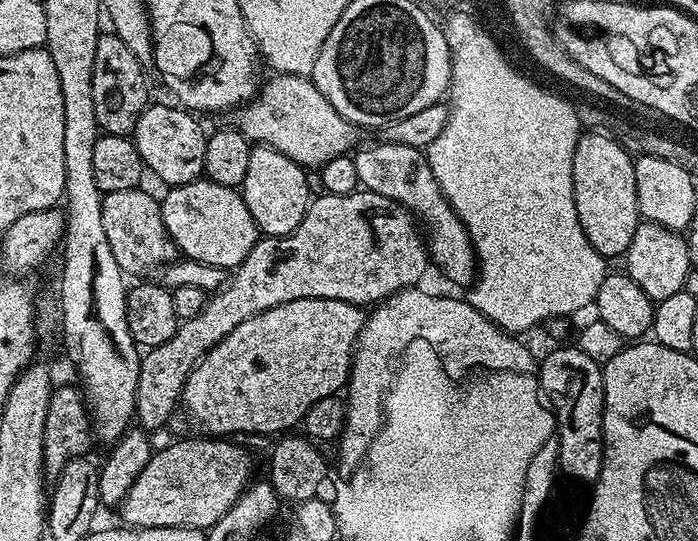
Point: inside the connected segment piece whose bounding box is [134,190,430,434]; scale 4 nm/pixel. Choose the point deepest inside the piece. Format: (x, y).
(362, 247)

